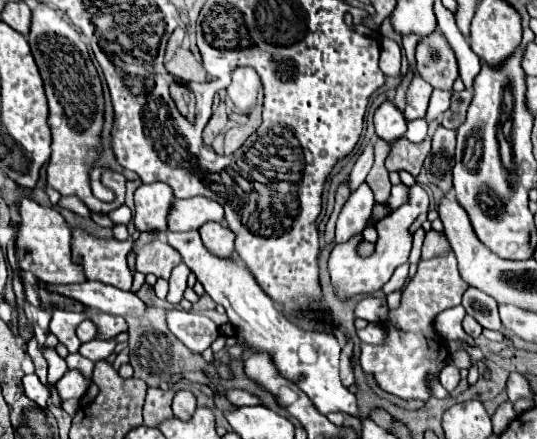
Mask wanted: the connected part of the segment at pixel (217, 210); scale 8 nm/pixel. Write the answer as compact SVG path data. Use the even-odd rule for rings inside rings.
M192 197L192 199L174 199L168 213L168 229L170 231L190 231L200 229L206 221L222 221L224 211L222 205L208 197Z

